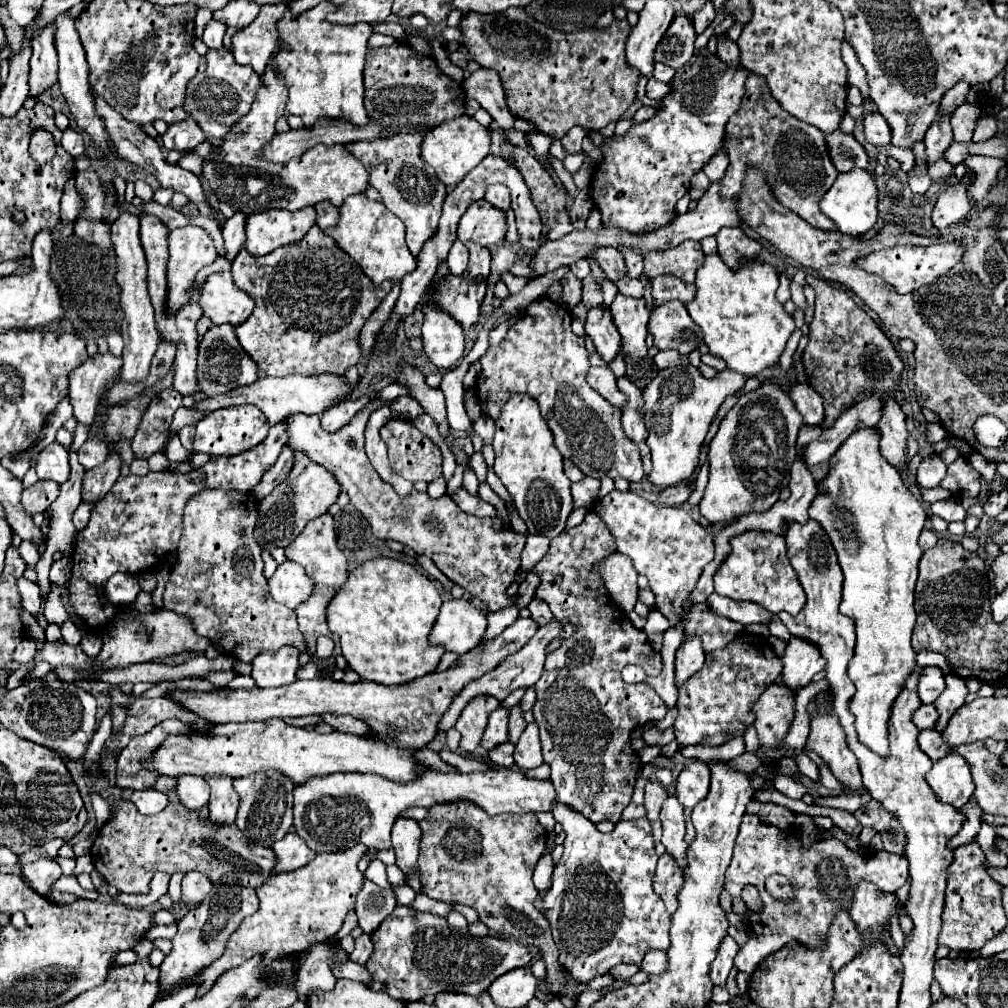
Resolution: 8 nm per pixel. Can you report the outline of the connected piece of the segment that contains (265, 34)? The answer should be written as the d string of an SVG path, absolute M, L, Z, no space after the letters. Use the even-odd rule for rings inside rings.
M265 4L259 16L243 30L233 36L233 56L237 64L249 64L257 74L265 72L269 54L277 46L277 22L285 16L287 6Z

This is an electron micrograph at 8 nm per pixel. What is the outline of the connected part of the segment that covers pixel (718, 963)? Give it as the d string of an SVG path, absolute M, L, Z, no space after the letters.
M725 936L725 942L721 942L721 950L717 950L717 958L711 964L711 980L717 986L725 986L727 974L733 968L733 958L737 954L739 946L731 936Z

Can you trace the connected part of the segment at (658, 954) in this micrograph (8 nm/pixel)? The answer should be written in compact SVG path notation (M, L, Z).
M649 950L649 954L645 954L641 962L641 970L645 970L647 974L661 974L665 972L665 966L667 966L665 950Z

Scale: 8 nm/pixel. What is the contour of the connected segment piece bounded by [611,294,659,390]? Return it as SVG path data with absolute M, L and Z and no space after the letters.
M617 294L611 304L611 316L621 334L623 358L627 364L625 374L627 378L633 378L633 382L637 382L637 388L643 390L659 374L659 368L655 366L655 362L651 362L647 352L649 348L645 346L649 322L645 300Z

